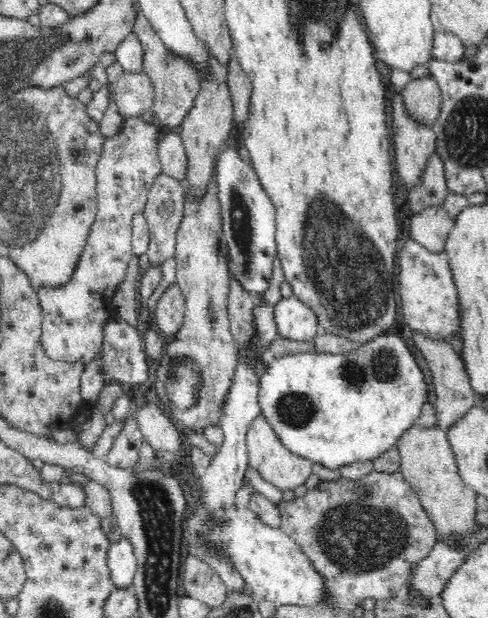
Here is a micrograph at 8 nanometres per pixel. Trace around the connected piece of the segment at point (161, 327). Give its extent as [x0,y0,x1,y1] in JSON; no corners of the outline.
[151,284,185,341]

